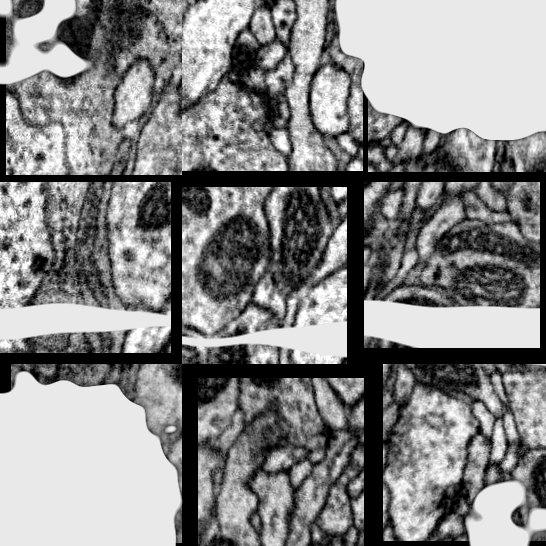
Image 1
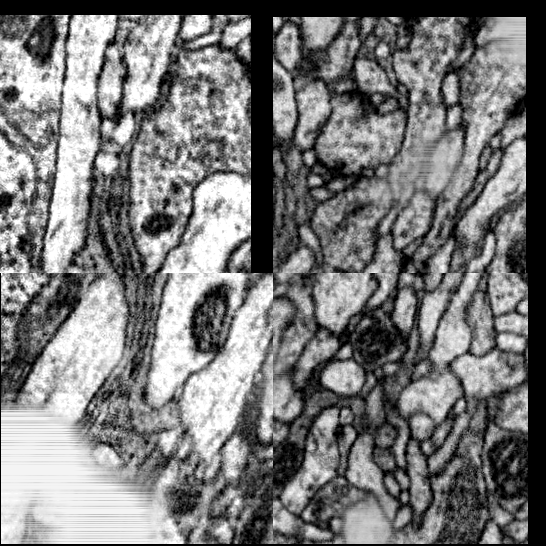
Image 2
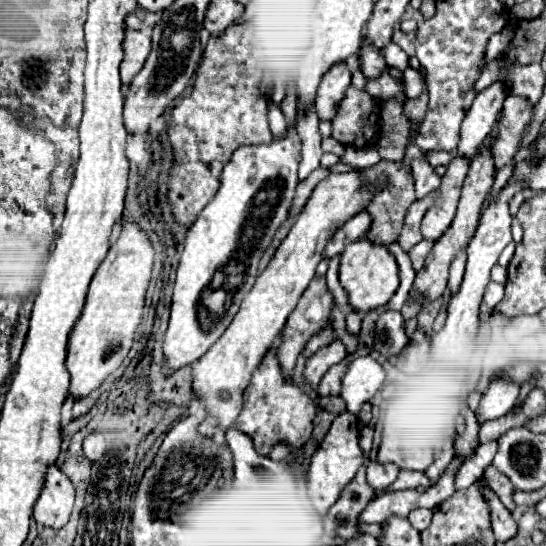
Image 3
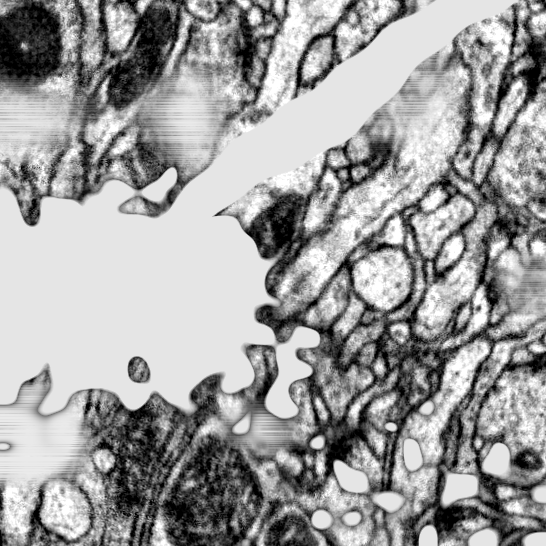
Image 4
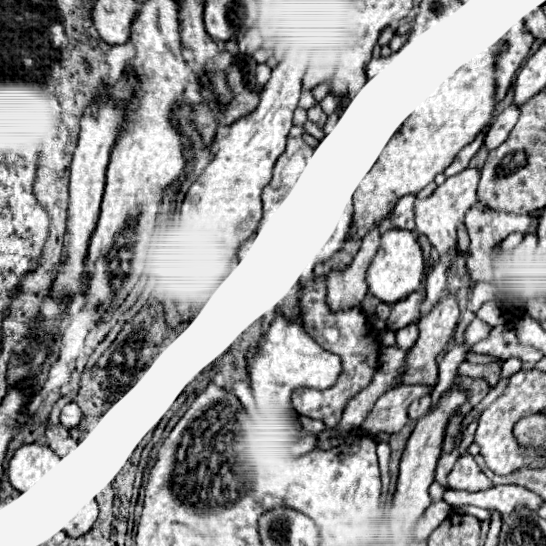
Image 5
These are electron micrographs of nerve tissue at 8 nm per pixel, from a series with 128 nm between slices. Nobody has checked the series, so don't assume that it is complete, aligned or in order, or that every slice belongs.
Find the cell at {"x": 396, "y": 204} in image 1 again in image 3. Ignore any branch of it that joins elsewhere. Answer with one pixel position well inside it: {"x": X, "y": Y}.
{"x": 440, "y": 216}

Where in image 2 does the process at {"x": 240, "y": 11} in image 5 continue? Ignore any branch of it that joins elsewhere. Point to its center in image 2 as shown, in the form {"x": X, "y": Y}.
{"x": 196, "y": 20}

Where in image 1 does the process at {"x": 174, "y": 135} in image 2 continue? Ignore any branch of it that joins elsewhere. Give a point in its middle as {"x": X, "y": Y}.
{"x": 186, "y": 224}

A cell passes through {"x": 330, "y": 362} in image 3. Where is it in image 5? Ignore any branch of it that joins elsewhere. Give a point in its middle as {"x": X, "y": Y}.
{"x": 403, "y": 314}

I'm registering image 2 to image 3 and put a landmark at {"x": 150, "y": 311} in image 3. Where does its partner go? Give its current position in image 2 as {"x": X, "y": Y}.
{"x": 151, "y": 308}

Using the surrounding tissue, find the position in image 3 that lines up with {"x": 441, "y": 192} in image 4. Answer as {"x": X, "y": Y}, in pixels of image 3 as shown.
{"x": 426, "y": 172}

